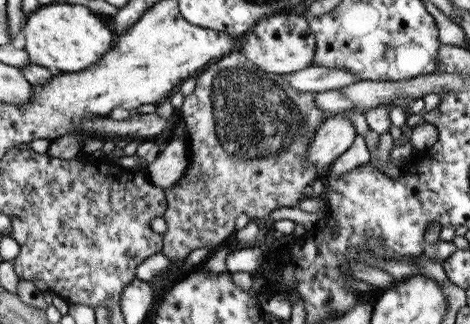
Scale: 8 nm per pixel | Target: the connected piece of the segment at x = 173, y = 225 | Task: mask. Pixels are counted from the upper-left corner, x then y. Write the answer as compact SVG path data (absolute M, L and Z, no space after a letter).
M236 52L234 55L222 56L219 60L212 60L212 64L208 65L208 68L204 69L203 73L196 76L195 80L196 87L194 91L186 95L179 111L179 115L182 117L182 121L185 123L187 129L186 137L188 139L188 146L190 146L190 165L186 169L184 178L175 187L165 190L168 210L164 215L167 230L162 234L164 242L162 254L170 261L186 259L192 251L204 246L217 248L219 245L225 243L226 239L234 235L236 219L242 213L248 214L250 220L253 218L266 219L276 209L298 208L301 202L300 197L302 197L305 187L311 186L320 174L318 167L314 167L310 161L306 161L306 158L308 158L306 157L308 144L314 138L314 134L316 134L320 124L326 119L327 114L316 105L314 101L316 93L294 89L284 76L260 69L260 67L254 65L248 57L245 57L240 52Z

